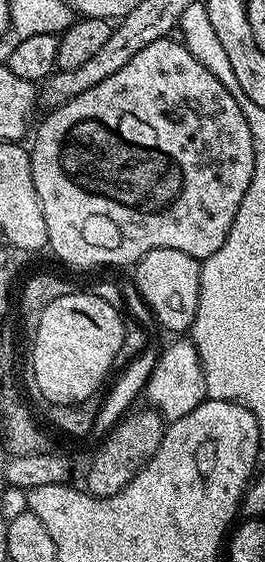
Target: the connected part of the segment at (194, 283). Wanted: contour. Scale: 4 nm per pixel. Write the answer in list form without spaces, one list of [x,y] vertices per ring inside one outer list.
[[[158,248],[149,250],[133,265],[133,282],[141,294],[141,298],[149,306],[154,323],[168,328],[173,334],[183,334],[191,327],[199,309],[201,294],[201,264],[189,254],[181,254],[181,250]]]

